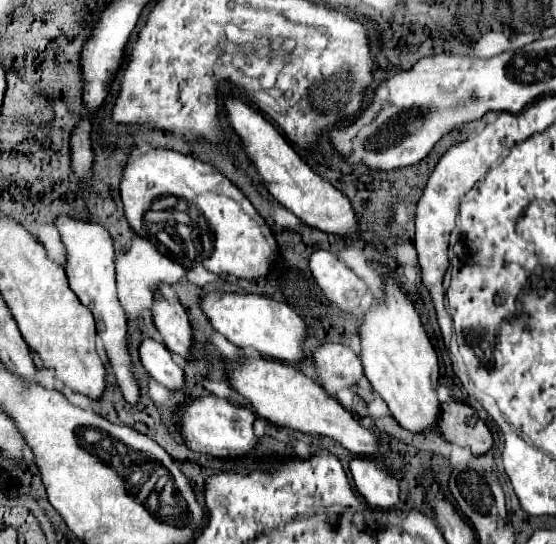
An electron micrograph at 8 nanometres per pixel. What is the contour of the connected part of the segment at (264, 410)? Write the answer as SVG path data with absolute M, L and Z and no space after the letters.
M249 357L245 363L229 365L229 381L251 405L257 409L257 415L271 421L273 425L291 427L293 431L331 437L341 443L347 451L359 457L373 457L379 449L379 435L363 427L359 419L343 409L323 387L315 385L307 375L289 363L275 359Z

